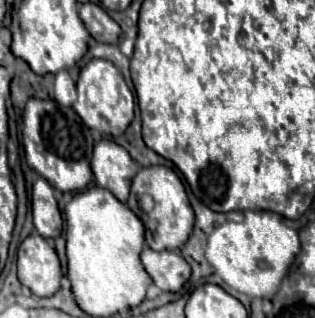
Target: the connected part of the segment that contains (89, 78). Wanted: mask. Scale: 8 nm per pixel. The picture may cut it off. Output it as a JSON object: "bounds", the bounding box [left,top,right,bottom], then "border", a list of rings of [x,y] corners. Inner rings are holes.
{"bounds":[73,59,135,137],"border":[[[93,59],[89,61],[77,79],[77,101],[73,103],[73,109],[83,119],[83,123],[89,129],[99,129],[109,137],[119,137],[129,123],[133,121],[133,109],[135,109],[135,97],[131,89],[127,87],[123,75],[119,69],[107,61],[107,59]]]}

